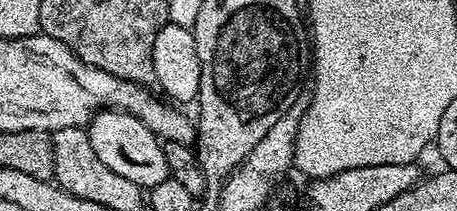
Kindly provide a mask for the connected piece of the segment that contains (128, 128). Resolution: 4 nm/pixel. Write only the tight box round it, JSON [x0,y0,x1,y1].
[86,110,171,190]

